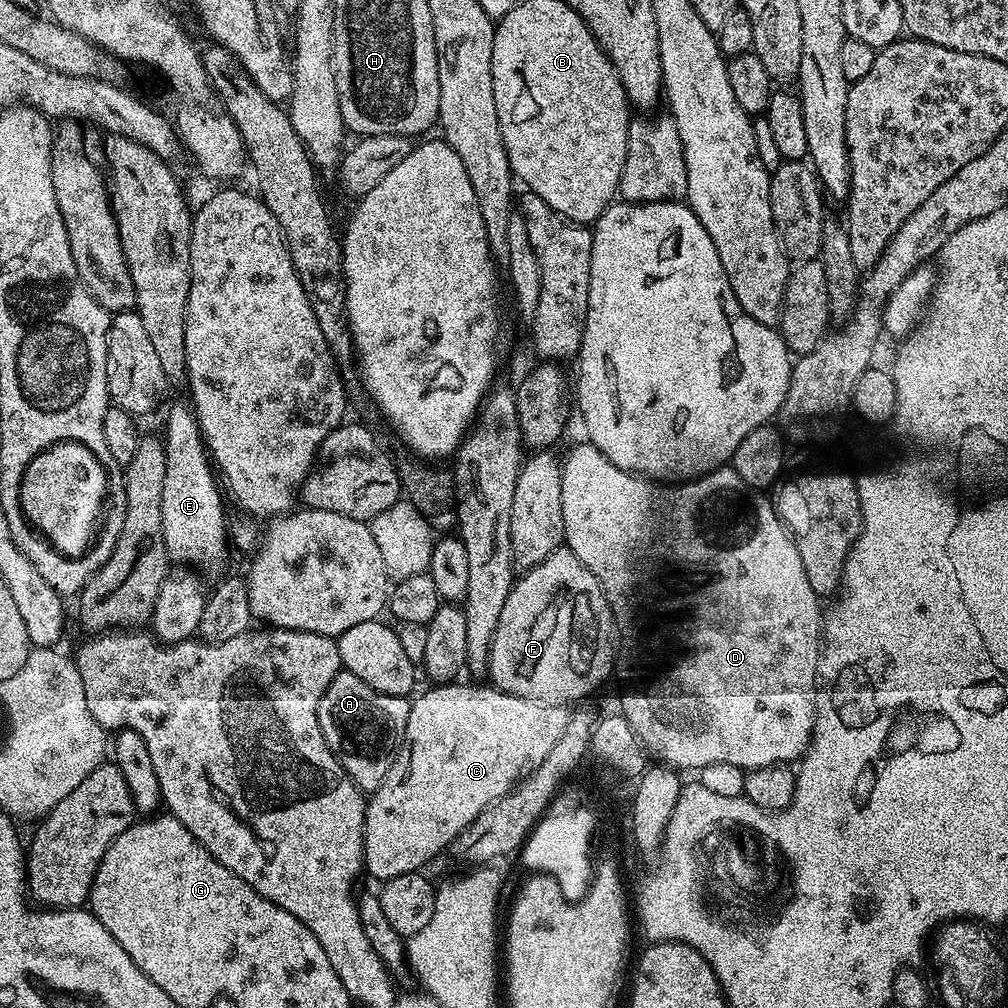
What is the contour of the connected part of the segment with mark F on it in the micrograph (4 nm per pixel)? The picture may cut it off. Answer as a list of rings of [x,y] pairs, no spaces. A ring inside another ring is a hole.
[[[567,546],[558,547],[542,563],[531,568],[529,572],[523,573],[513,583],[510,594],[506,598],[506,606],[502,606],[502,615],[498,617],[498,630],[494,630],[494,638],[488,655],[487,675],[489,677],[492,676],[491,683],[499,688],[500,691],[509,692],[518,698],[534,698],[538,702],[546,702],[547,704],[572,706],[575,700],[580,700],[583,696],[590,695],[607,678],[608,671],[611,668],[613,671],[614,621],[612,609],[609,608],[608,600],[604,597],[604,591],[601,590],[600,584],[594,578],[594,574],[590,574],[590,570],[586,570],[586,566],[582,566],[582,562],[578,562],[576,555]]]

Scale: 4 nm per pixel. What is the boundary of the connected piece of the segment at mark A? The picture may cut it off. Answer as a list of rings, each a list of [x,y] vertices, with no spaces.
[[[343,670],[326,686],[326,694],[318,702],[318,726],[322,726],[326,746],[330,746],[334,758],[338,758],[361,792],[376,792],[382,786],[382,778],[390,774],[390,766],[394,766],[394,758],[404,741],[411,705],[409,697],[382,694],[366,686],[362,678]]]

